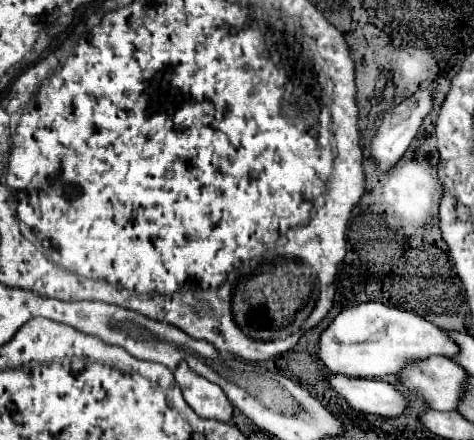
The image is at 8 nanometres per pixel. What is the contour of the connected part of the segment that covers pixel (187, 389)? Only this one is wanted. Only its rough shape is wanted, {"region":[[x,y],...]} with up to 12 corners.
{"region":[[189,371],[173,375],[199,417],[233,423],[233,405],[219,385]]}

